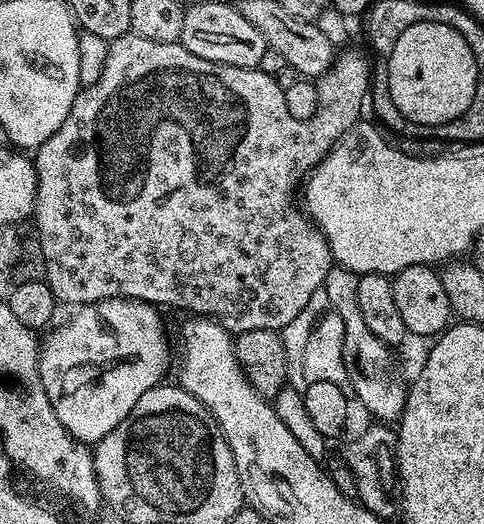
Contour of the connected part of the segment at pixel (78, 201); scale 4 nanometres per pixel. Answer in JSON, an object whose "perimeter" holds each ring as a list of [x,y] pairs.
{"perimeter":[[[132,32],[109,42],[102,75],[95,83],[77,91],[77,99],[71,104],[71,112],[67,112],[67,120],[63,120],[61,127],[42,146],[36,147],[34,154],[37,155],[31,158],[37,170],[37,195],[33,201],[31,222],[37,225],[35,237],[45,261],[44,281],[49,283],[58,303],[73,302],[74,307],[79,307],[104,298],[138,298],[142,302],[152,302],[158,308],[189,309],[190,315],[211,318],[236,336],[252,330],[284,331],[285,326],[303,312],[307,300],[324,287],[331,265],[329,242],[298,207],[298,211],[293,207],[293,193],[296,190],[298,193],[299,187],[329,155],[333,145],[357,125],[363,107],[338,96],[335,100],[319,100],[319,108],[315,116],[306,121],[306,126],[293,126],[293,122],[269,122],[269,118],[261,118],[261,110],[269,110],[269,102],[249,102],[247,69],[203,60],[203,56],[195,56],[195,52],[180,42],[160,42]]]}

